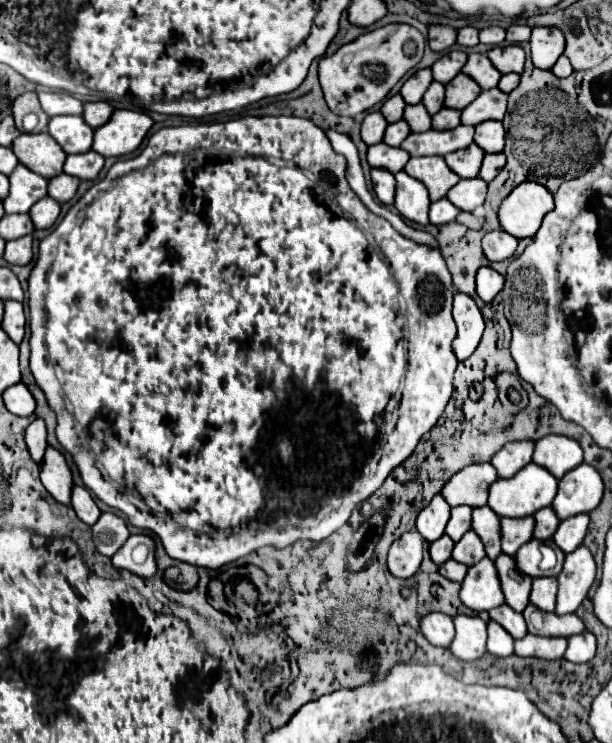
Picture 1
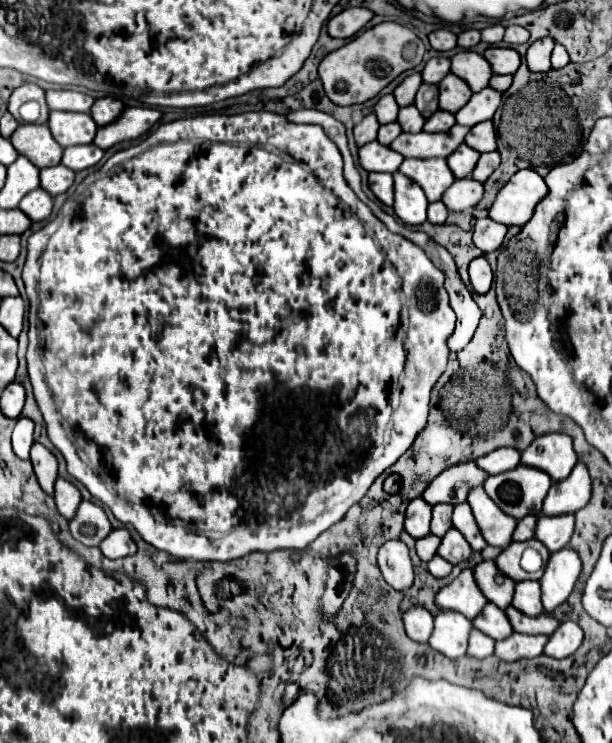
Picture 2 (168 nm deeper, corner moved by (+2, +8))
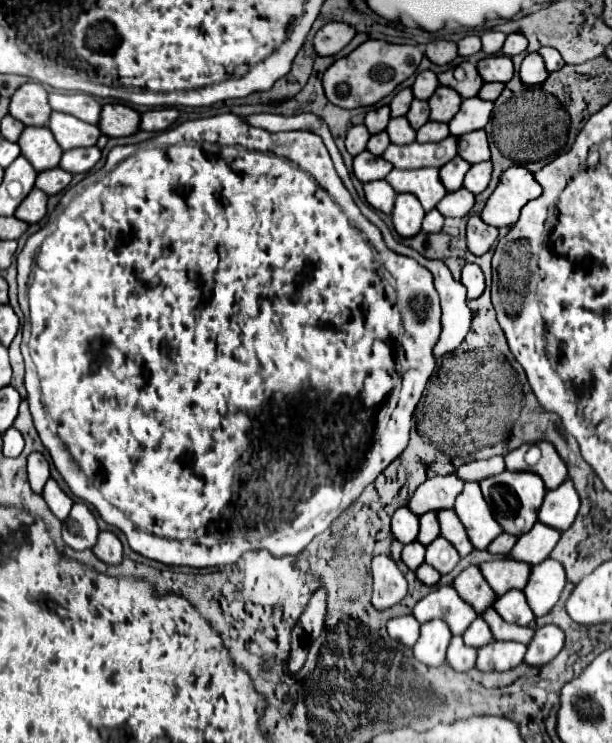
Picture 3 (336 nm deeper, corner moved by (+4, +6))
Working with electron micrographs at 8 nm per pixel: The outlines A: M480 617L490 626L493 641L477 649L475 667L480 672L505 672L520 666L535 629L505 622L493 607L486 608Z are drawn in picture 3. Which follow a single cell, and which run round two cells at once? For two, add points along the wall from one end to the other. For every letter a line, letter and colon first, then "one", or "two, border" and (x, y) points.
A: two, border (493, 641), (518, 641), (525, 645)

